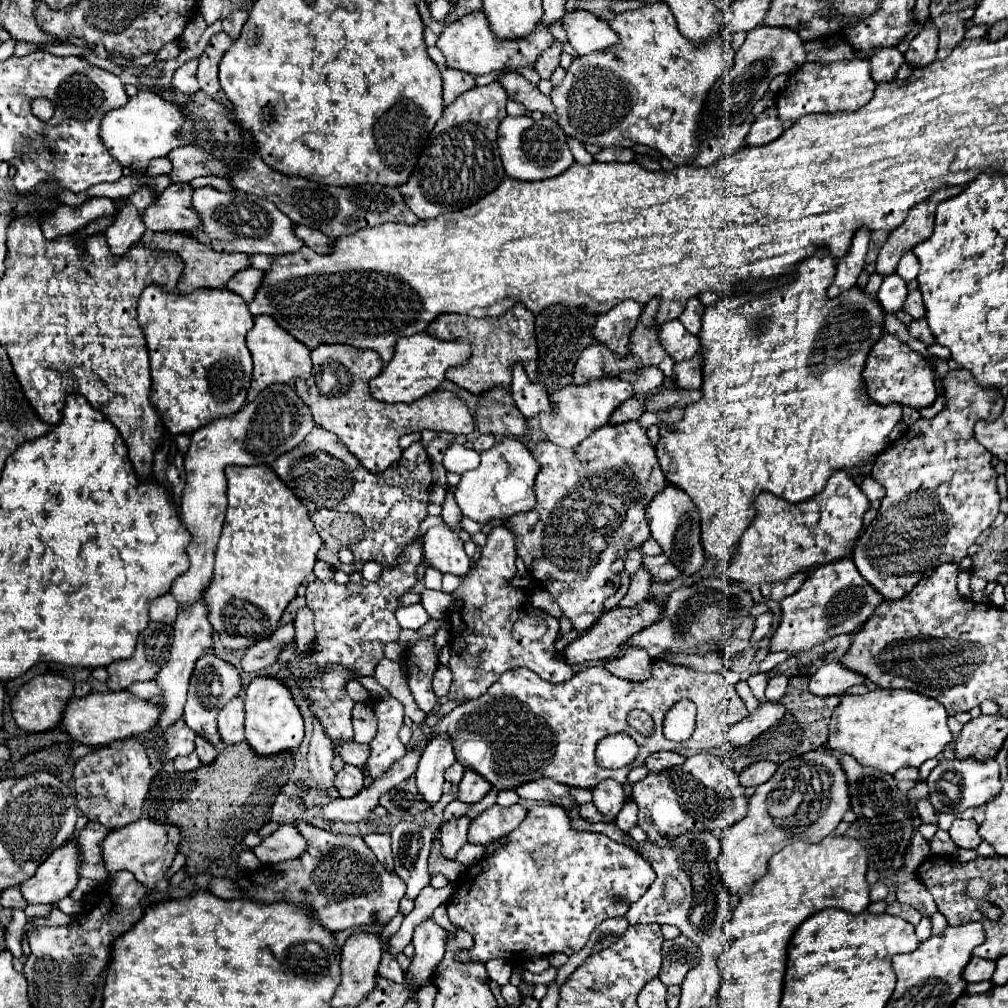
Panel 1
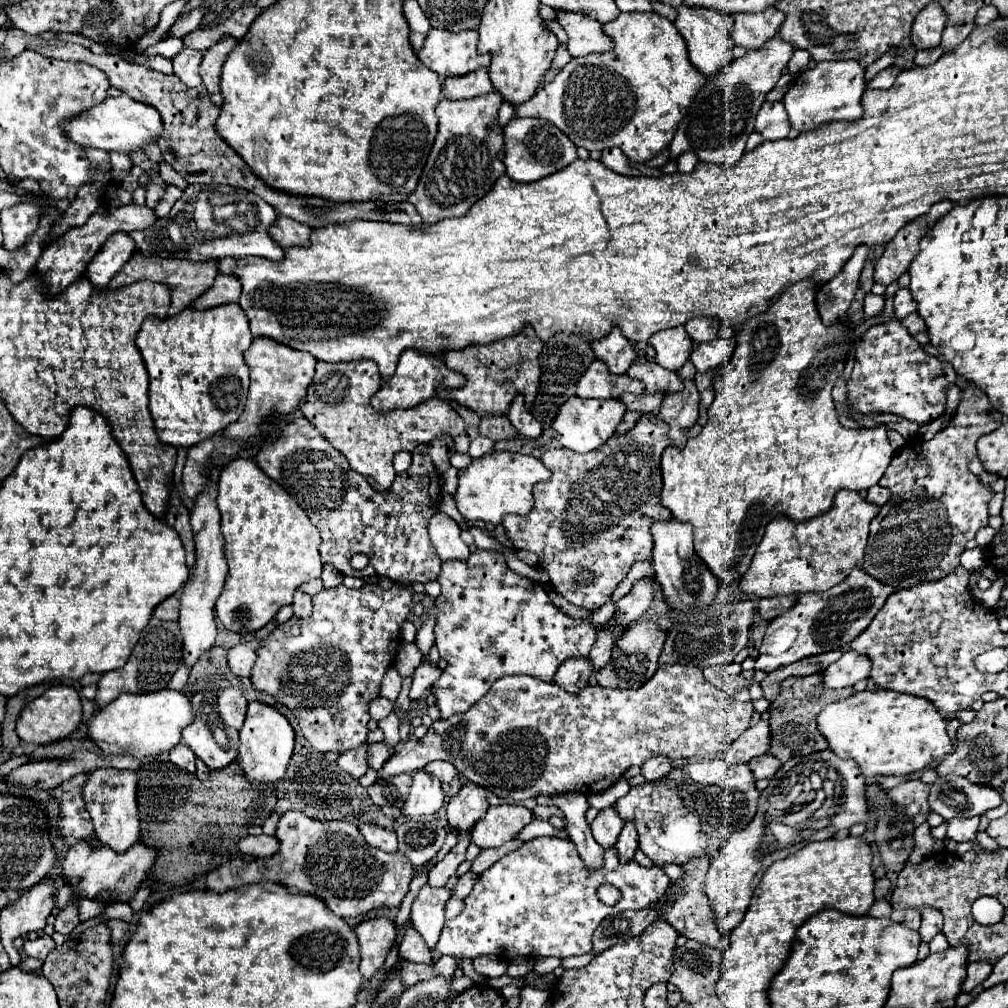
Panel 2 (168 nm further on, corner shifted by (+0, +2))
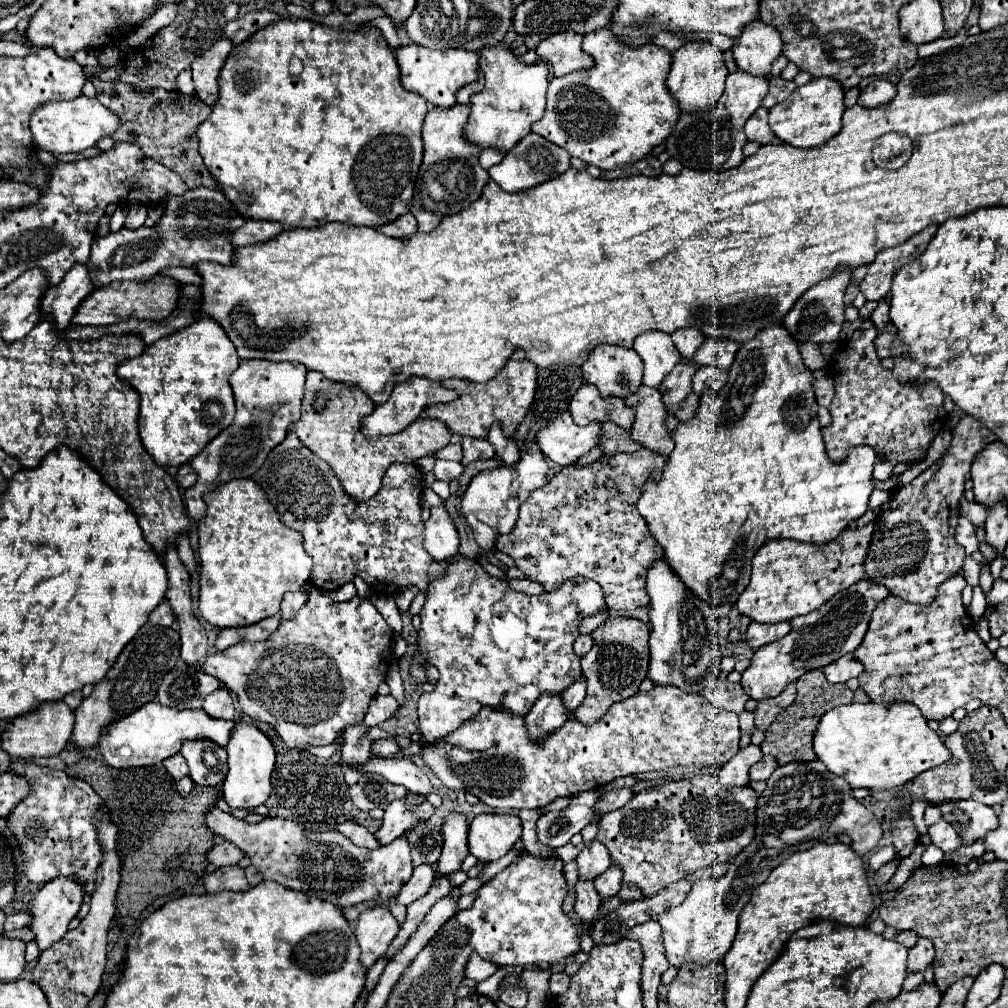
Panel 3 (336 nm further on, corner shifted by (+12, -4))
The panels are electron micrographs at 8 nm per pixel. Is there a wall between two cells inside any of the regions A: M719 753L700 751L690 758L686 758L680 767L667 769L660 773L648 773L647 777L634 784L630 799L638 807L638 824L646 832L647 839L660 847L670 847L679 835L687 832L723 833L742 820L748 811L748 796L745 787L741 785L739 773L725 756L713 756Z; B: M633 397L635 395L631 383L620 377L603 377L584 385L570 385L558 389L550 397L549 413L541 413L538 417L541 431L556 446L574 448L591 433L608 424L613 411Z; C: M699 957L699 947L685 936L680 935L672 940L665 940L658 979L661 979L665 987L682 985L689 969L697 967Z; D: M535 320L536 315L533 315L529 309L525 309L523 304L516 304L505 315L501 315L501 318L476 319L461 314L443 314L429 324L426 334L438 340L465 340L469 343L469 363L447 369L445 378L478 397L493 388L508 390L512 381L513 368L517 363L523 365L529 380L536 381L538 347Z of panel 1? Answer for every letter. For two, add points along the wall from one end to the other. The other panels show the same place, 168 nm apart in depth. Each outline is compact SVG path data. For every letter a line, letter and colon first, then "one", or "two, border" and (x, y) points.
A: one
B: one
C: one
D: one

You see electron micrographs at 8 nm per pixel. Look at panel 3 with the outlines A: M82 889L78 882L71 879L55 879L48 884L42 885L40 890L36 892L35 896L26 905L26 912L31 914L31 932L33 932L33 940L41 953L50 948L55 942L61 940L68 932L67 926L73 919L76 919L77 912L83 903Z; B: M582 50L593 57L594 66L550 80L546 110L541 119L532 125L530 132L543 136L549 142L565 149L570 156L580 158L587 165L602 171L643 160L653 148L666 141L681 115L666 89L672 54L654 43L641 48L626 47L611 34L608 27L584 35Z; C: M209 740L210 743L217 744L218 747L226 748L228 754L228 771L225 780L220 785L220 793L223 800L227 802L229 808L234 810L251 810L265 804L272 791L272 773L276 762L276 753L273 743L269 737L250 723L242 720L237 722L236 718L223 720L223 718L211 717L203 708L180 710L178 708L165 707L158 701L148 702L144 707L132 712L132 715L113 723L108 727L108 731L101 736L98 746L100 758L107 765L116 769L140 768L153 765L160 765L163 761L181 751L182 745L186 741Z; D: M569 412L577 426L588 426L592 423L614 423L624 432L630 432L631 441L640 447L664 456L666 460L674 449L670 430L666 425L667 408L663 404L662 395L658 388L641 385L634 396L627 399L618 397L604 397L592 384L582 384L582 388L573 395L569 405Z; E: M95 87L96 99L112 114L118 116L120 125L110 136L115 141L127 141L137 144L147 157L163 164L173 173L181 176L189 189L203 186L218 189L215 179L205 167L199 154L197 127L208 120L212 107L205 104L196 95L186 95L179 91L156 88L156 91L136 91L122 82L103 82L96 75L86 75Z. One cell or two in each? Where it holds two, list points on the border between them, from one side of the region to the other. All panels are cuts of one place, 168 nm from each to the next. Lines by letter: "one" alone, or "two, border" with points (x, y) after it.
A: one
B: one
C: two, border (237, 722), (226, 743), (226, 749)
D: two, border (625, 399), (625, 403), (633, 410), (630, 431)
E: one

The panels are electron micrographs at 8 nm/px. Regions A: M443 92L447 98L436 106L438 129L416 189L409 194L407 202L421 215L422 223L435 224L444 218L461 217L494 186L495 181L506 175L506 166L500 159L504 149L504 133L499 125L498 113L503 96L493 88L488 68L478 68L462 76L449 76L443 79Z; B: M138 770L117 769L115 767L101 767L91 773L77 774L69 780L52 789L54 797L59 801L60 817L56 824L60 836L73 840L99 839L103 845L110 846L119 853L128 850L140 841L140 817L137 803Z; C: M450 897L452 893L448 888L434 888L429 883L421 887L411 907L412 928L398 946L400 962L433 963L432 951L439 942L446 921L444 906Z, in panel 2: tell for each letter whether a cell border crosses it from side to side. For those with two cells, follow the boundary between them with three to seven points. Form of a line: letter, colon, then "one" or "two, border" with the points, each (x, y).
A: two, border (493, 90), (471, 98), (446, 98)
B: two, border (86, 773), (86, 779), (81, 788), (81, 795), (96, 838)
C: two, border (411, 928), (415, 930), (431, 951)

